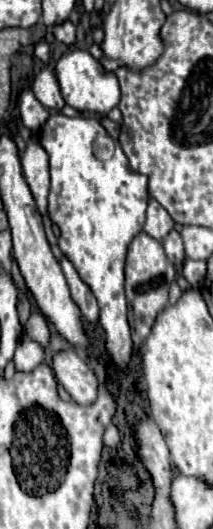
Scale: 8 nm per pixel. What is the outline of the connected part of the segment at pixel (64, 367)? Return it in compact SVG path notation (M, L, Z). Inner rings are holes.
M61 350L53 358L53 372L57 382L71 394L71 398L89 406L97 398L97 376L89 364L75 350Z

